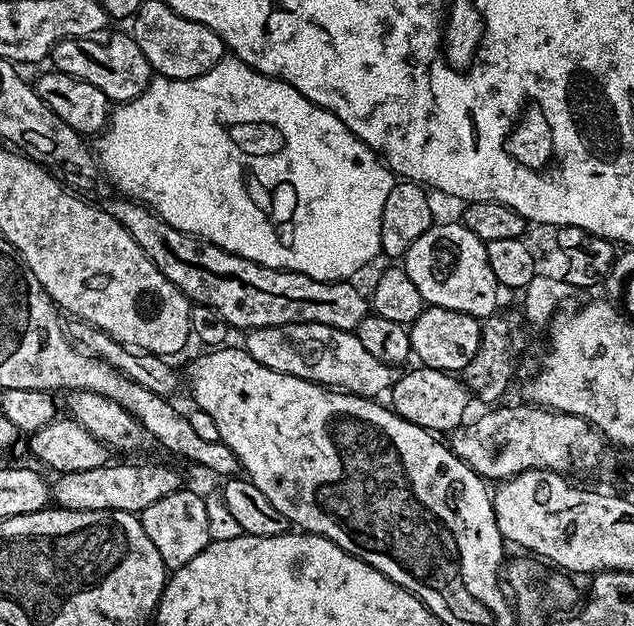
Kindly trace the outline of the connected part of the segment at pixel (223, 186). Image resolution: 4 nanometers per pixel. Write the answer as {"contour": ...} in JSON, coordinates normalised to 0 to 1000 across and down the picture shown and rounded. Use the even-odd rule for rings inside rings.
{"contour":[[[355,88],[331,113],[306,126],[274,126],[273,123],[241,121],[240,131],[208,161],[185,166],[175,176],[167,204],[156,214],[155,262],[162,281],[194,313],[207,315],[232,327],[248,347],[256,348],[268,363],[333,391],[350,395],[350,401],[394,414],[421,430],[451,430],[457,436],[475,436],[489,446],[503,449],[549,449],[566,430],[574,430],[591,411],[601,409],[603,331],[609,331],[609,316],[626,292],[617,270],[595,251],[533,184],[517,174],[502,171],[476,145],[464,145],[457,133],[440,129],[437,123],[421,123],[396,110],[374,91]]]}

